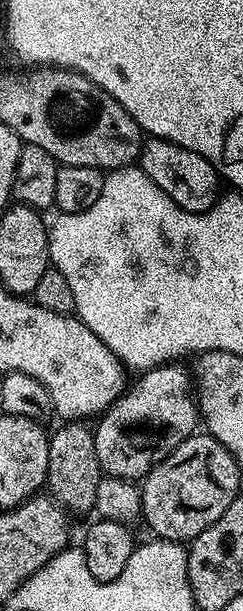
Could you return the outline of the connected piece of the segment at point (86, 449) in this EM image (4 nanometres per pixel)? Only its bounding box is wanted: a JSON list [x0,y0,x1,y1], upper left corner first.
[46,421,101,514]

